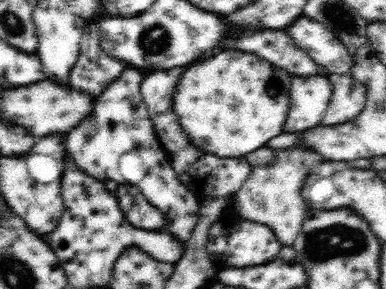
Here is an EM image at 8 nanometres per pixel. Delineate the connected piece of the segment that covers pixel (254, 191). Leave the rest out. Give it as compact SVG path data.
M306 149L275 150L277 161L273 165L253 166L251 177L245 181L239 193L233 196L233 203L237 207L237 215L265 225L275 234L277 241L283 247L292 247L301 232L310 210L300 194L303 182L308 176L312 165L322 159Z

